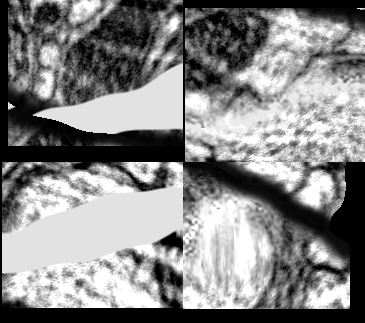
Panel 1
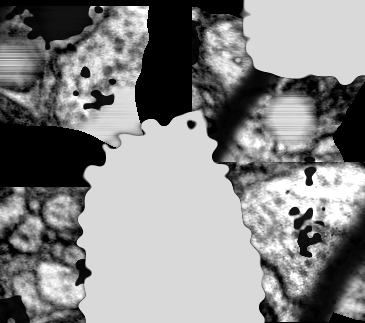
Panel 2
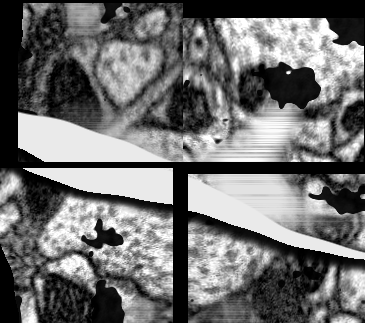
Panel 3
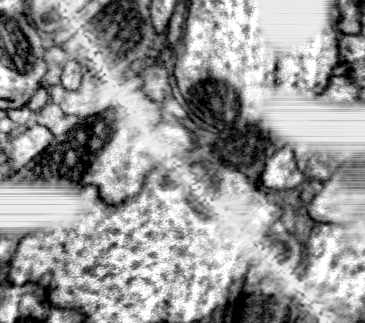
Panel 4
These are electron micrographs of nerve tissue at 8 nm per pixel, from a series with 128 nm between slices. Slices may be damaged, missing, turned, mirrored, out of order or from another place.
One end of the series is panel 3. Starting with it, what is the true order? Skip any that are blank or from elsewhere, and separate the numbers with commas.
3, 2, 4, 1

